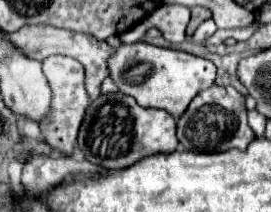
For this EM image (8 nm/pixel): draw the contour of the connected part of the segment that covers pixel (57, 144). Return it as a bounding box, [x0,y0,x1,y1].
[38,55,90,155]

